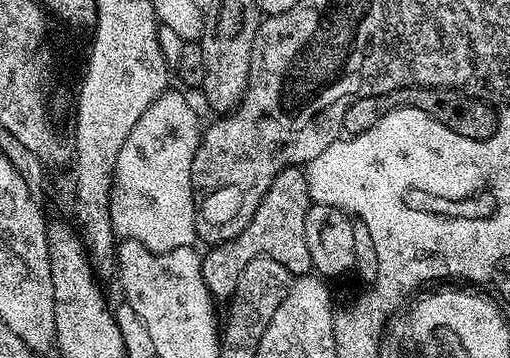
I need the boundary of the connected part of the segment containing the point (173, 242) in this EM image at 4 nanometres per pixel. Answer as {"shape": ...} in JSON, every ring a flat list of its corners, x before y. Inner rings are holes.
{"shape":[[167,90,141,114,116,161,111,188,111,226,119,237,140,242,149,252,189,248,198,240,192,162,203,125,181,91]]}

